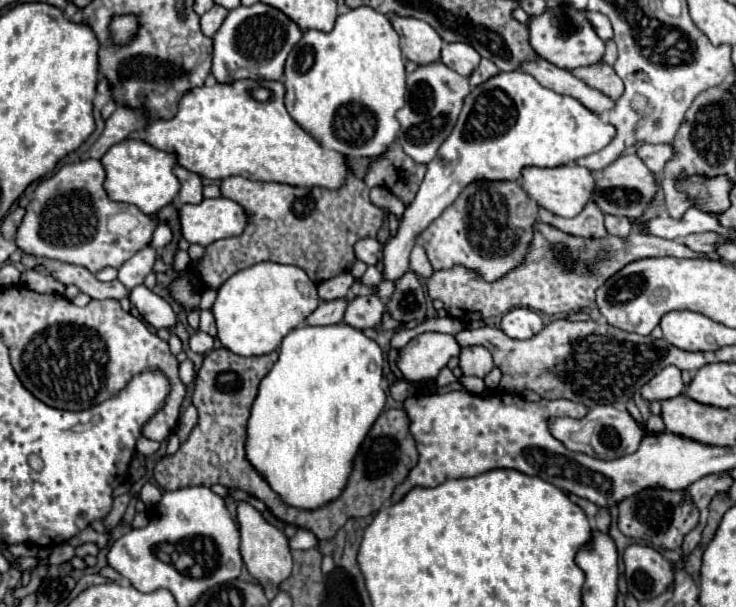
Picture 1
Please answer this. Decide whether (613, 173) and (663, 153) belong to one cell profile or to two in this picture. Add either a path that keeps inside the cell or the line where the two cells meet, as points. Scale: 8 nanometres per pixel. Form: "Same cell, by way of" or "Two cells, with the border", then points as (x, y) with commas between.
Two cells, with the border (634, 152), (647, 166), (647, 169), (656, 176)

